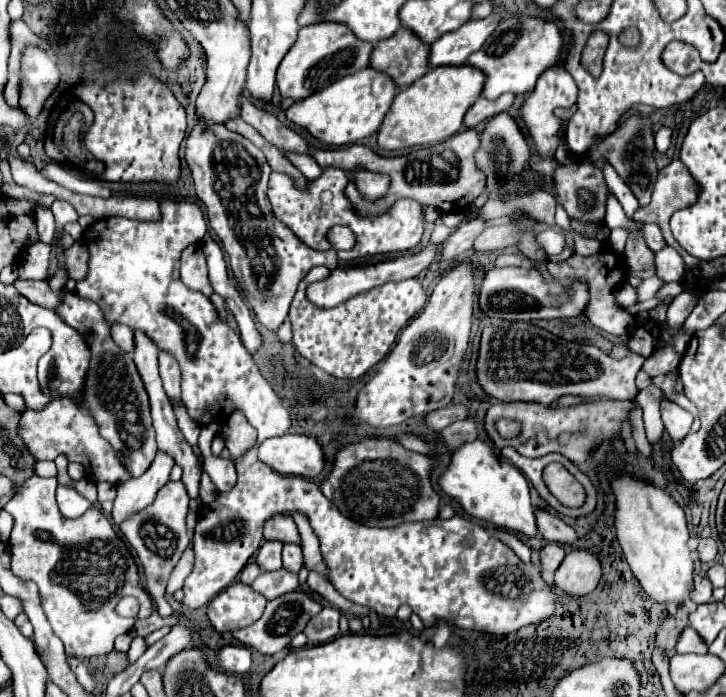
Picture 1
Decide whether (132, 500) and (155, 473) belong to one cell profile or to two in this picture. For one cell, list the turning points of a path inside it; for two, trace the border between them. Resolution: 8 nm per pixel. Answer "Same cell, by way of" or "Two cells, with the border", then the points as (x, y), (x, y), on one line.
Same cell, by way of (145, 489)

